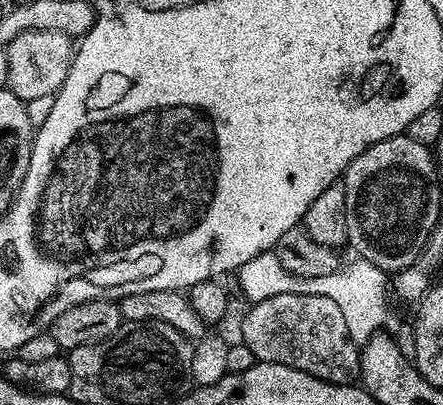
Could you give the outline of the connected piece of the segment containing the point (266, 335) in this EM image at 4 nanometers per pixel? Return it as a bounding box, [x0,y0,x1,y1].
[240,293,360,385]

